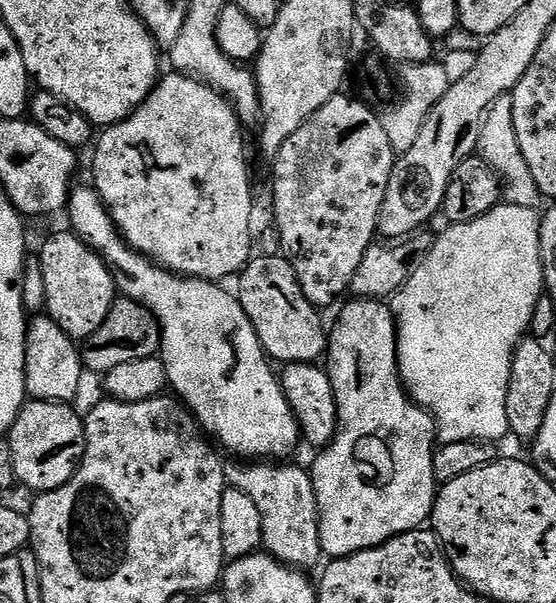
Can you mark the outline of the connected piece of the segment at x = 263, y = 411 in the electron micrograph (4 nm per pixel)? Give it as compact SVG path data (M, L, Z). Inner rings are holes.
M80 188L72 191L69 204L67 207L67 214L73 217L72 229L75 231L78 238L82 238L84 242L95 251L96 254L107 263L109 269L116 275L116 283L118 291L124 297L135 300L139 304L143 304L143 308L147 308L157 318L157 323L161 326L161 349L159 357L161 363L165 365L165 376L168 385L173 386L172 393L187 407L190 414L197 419L198 426L214 443L222 442L227 449L233 454L238 454L238 459L241 460L285 460L289 453L296 448L297 442L302 441L301 429L297 427L297 417L293 414L293 410L287 404L285 393L281 387L281 380L278 371L275 369L274 363L271 361L265 349L261 346L259 336L255 332L255 328L251 324L251 320L247 316L247 312L243 312L241 301L237 299L236 293L224 290L224 285L209 282L206 278L186 278L180 274L173 274L170 270L165 270L162 266L158 266L156 262L145 257L144 254L139 254L125 243L125 238L117 231L117 226L113 222L113 218L109 214L109 209L105 206L105 201L97 195L96 189L89 188L89 190L80 190Z

